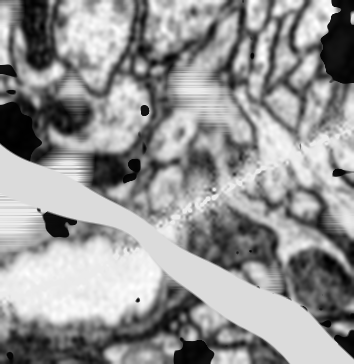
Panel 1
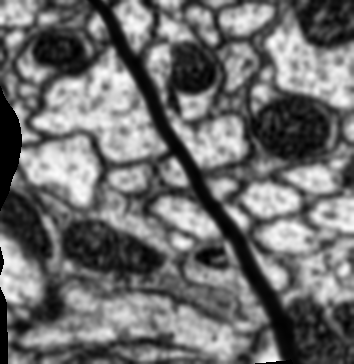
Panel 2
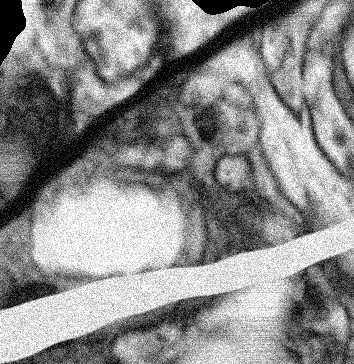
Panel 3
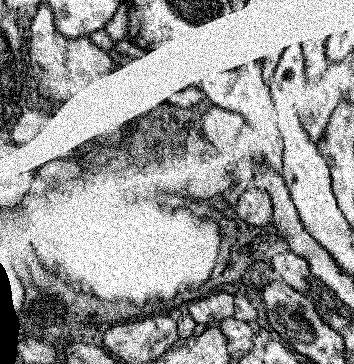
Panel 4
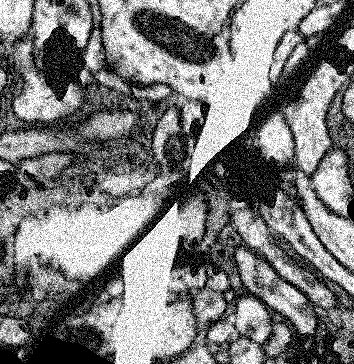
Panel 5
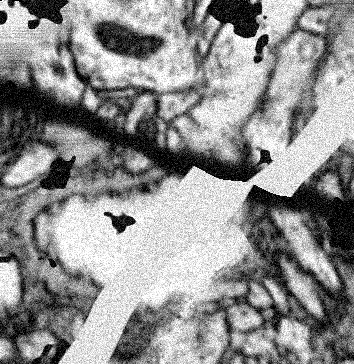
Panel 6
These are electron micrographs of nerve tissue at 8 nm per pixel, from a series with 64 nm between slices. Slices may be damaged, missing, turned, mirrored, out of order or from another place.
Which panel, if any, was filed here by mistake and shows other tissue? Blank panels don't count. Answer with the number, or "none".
2

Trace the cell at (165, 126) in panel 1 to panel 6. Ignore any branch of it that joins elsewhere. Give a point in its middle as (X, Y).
(170, 104)

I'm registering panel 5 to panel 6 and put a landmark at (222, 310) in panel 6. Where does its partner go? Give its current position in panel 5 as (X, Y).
(184, 305)

